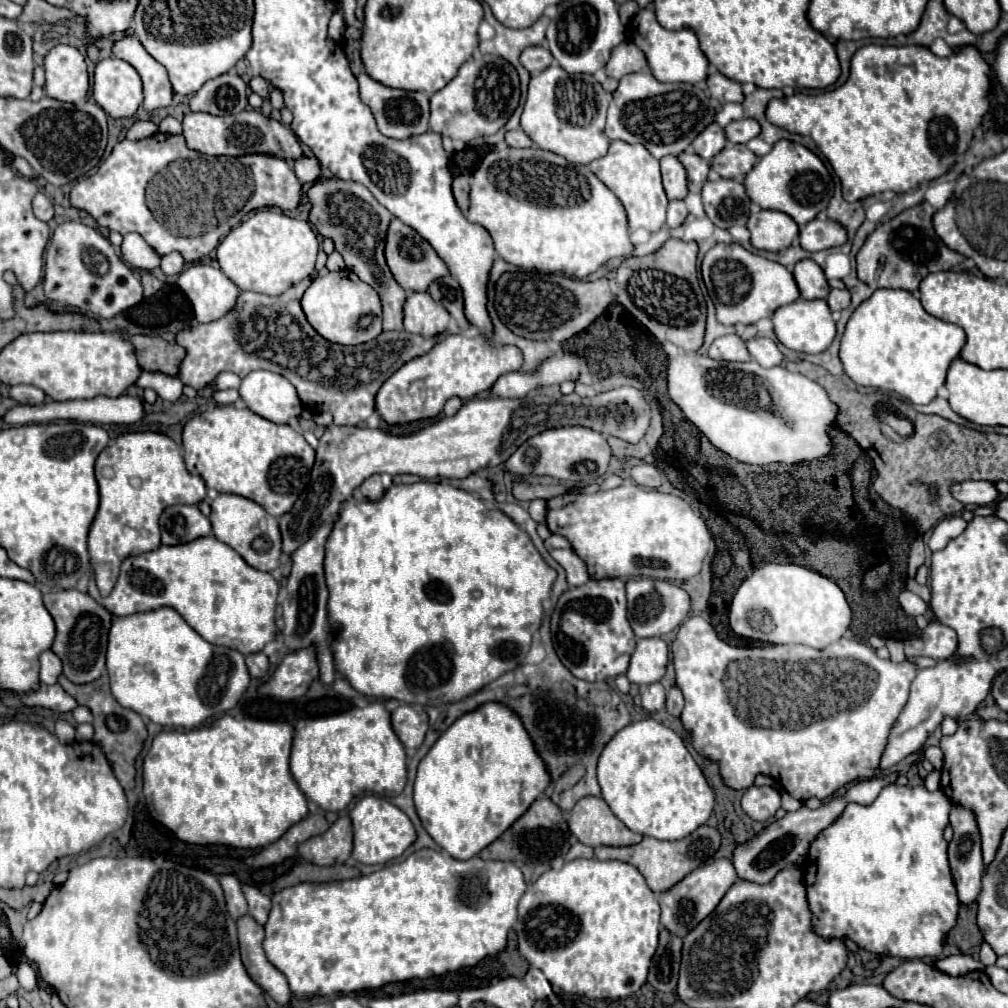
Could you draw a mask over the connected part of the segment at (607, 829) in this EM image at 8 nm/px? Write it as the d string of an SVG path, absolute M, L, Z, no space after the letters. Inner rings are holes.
M602 797L580 799L568 817L570 831L580 843L598 845L634 845L642 841L642 835L632 833L606 805Z

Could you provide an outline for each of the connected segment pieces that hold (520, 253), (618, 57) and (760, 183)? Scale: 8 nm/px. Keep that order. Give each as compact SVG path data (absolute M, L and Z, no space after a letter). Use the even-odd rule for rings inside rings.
M500 147L488 153L472 175L468 221L482 225L494 239L498 255L526 271L564 273L574 279L586 279L612 257L628 257L634 245L628 235L626 211L620 199L590 171L588 165L574 165L564 157L532 149Z
M624 41L622 45L616 45L612 49L610 61L606 63L606 73L608 77L614 79L622 79L628 73L638 73L646 69L648 69L646 55L632 41Z
M778 141L774 149L760 157L754 169L746 175L748 197L762 209L776 209L790 215L800 227L810 223L822 209L828 207L828 201L834 191L832 177L824 163L804 145L792 141Z

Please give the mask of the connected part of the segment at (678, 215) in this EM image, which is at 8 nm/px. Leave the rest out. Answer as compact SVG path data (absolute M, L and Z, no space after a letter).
M670 201L668 205L668 227L678 227L688 217L688 209L684 201Z

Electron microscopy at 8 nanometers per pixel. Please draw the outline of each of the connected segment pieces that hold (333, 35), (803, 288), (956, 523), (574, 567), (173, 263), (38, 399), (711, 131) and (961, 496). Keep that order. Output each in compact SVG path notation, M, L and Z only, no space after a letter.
M338 3L338 11L334 13L334 17L330 19L330 29L328 29L328 33L330 33L330 39L334 39L334 41L342 41L342 35L344 35L344 21L342 21L342 9L340 9L340 3Z
M802 259L794 267L794 279L804 299L826 299L830 293L830 285L820 265L812 259Z
M952 515L952 517L944 517L932 531L932 537L928 541L928 549L934 553L934 551L940 551L948 545L948 541L952 541L954 537L958 537L964 529L966 529L966 521L960 517L960 515Z
M550 549L550 555L566 569L570 585L584 585L590 579L584 561L572 549Z
M168 253L162 257L162 271L166 275L178 275L184 269L184 259L180 253Z
M14 385L10 387L10 399L14 399L16 403L42 403L46 399L44 391L40 391L38 387L32 385Z
M712 123L708 125L692 143L694 151L702 157L702 159L712 159L714 155L718 155L726 145L726 135L724 135L724 129L718 125L718 123Z
M964 481L952 485L952 495L964 505L992 505L1000 499L996 483L992 481Z

